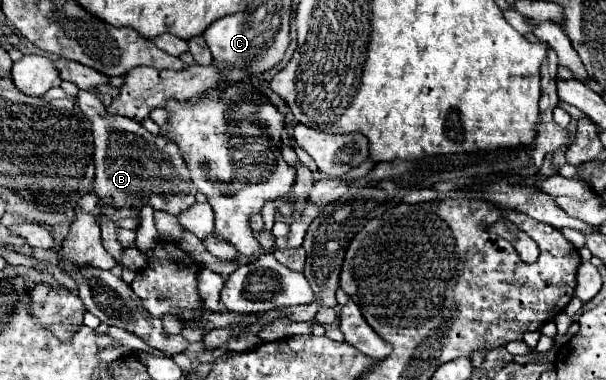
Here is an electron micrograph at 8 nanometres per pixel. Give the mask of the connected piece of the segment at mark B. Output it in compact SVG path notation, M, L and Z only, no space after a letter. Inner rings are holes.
M79 91L77 103L91 121L93 143L95 143L93 191L95 195L101 197L101 201L113 207L133 207L133 201L137 205L151 203L155 209L163 209L175 215L187 211L197 203L197 199L193 199L197 189L193 189L193 183L189 181L189 171L185 169L181 157L177 157L175 145L169 145L169 141L165 141L165 137L161 135L151 135L133 119L115 117L107 113L97 91ZM141 197L151 197L151 199L141 199Z

